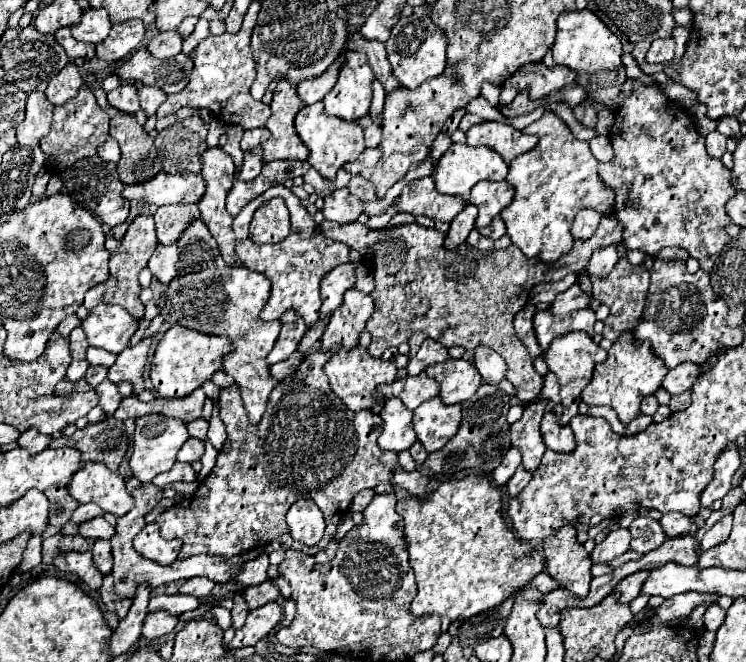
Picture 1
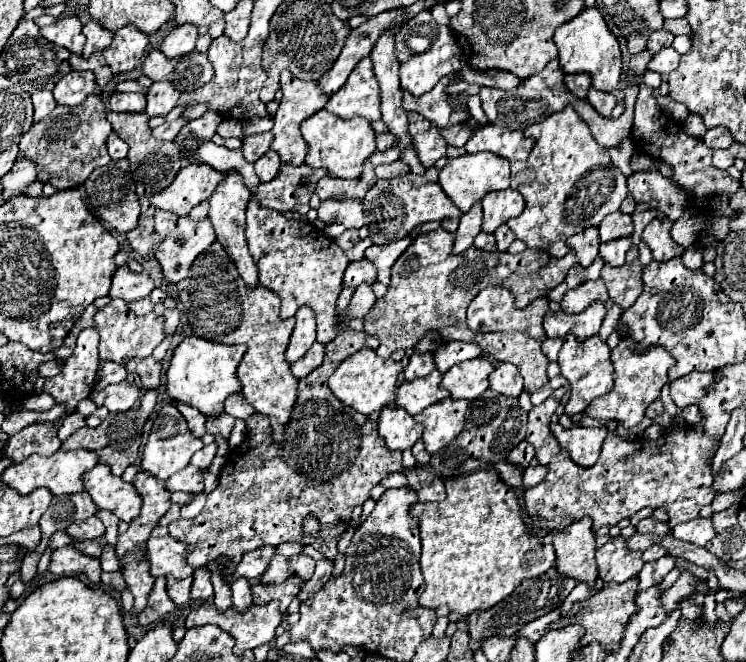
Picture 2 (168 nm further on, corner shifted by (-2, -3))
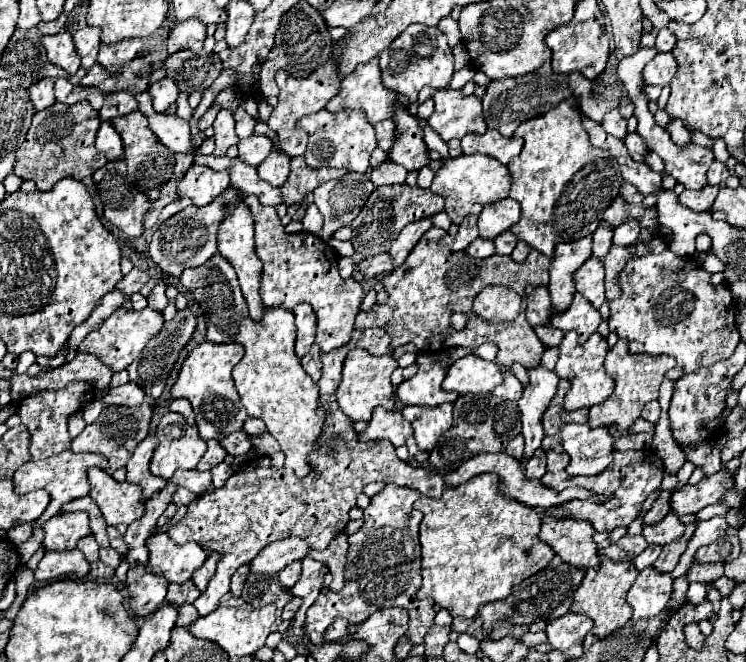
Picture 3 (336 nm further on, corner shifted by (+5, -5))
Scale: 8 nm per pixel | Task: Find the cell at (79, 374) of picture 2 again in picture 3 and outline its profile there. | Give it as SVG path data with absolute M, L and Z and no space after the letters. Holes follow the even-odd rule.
M73 381L63 389L43 389L43 391L31 393L19 403L17 415L21 417L21 423L27 427L31 435L29 453L33 461L45 459L45 457L51 457L51 455L57 455L69 449L71 437L67 433L67 419L73 413L81 411L89 401L93 401L93 387L89 387L89 383L85 381Z

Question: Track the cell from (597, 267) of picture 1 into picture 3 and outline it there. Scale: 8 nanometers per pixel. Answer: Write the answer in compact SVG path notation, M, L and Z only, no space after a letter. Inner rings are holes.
M629 219L627 223L613 229L613 245L631 245L637 241L639 235L639 221Z

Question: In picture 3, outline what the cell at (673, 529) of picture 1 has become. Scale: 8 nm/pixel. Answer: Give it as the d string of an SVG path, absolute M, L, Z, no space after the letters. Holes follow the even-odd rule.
M713 517L709 521L697 521L695 523L695 531L687 543L687 549L685 553L681 555L681 561L679 565L671 571L671 575L677 579L681 577L691 565L693 565L693 557L695 557L695 551L707 543L713 543L715 539L719 539L721 535L725 535L725 529L727 529L727 521L725 517Z

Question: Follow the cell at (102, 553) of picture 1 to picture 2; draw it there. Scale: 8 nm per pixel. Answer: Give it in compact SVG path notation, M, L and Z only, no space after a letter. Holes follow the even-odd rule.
M106 545L104 551L102 551L102 557L100 557L100 563L102 563L102 569L104 571L118 571L120 569L120 561L118 561L118 555L116 555L116 549L112 545Z

